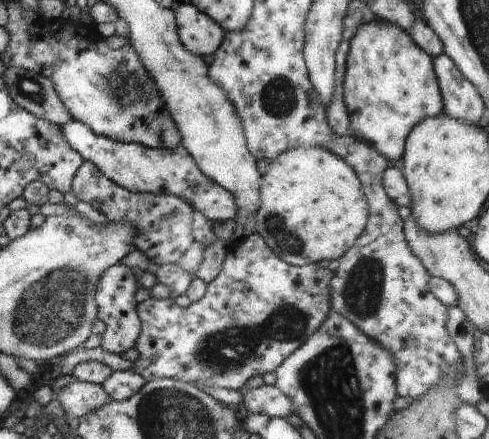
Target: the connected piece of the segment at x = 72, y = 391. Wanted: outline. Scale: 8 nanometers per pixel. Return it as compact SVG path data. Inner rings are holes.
M79 380L73 381L55 392L55 399L59 400L69 417L77 417L77 419L86 413L97 411L103 404L111 400L102 384Z

